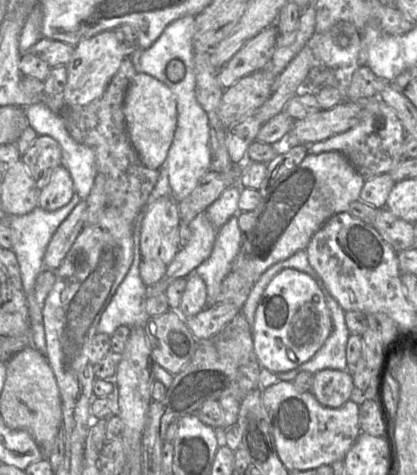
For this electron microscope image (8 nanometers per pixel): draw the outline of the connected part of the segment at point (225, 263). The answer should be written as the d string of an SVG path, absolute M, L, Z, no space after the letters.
M233 215L218 230L210 256L195 269L195 272L206 284L208 306L217 304L221 284L232 271L232 265L239 252L240 243L239 224L237 216Z

